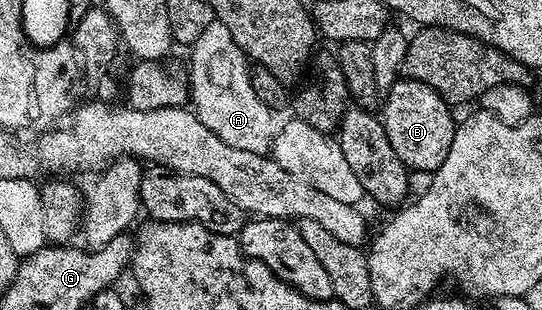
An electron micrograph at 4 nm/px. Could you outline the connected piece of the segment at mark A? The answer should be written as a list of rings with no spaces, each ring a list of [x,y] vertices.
[[[215,20],[196,36],[189,47],[190,78],[188,77],[188,98],[194,105],[192,110],[200,121],[211,129],[224,143],[232,148],[244,149],[260,155],[271,153],[276,122],[273,122],[272,111],[252,92],[250,79],[251,63],[246,53],[232,40],[232,35],[224,24]]]

